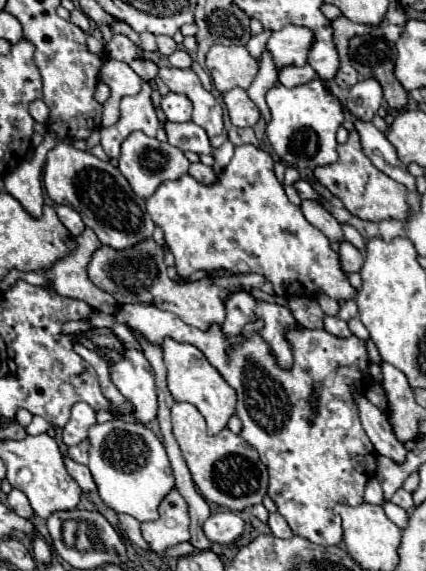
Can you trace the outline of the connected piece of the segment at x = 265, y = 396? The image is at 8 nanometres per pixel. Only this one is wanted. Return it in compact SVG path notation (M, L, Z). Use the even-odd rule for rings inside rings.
M125 304L121 308L115 318L129 324L133 332L145 334L149 342L161 344L165 336L171 336L177 342L197 346L207 356L225 382L237 390L237 416L243 422L241 436L259 452L267 466L267 496L277 504L293 534L319 546L341 544L343 526L333 508L335 504L361 504L369 474L373 478L377 470L377 452L363 432L359 408L353 402L355 394L367 392L369 358L365 342L353 334L339 338L327 330L289 328L287 342L291 344L293 364L291 368L279 368L263 340L239 340L231 348L221 324L199 330L153 304ZM355 412L357 424L353 424Z

